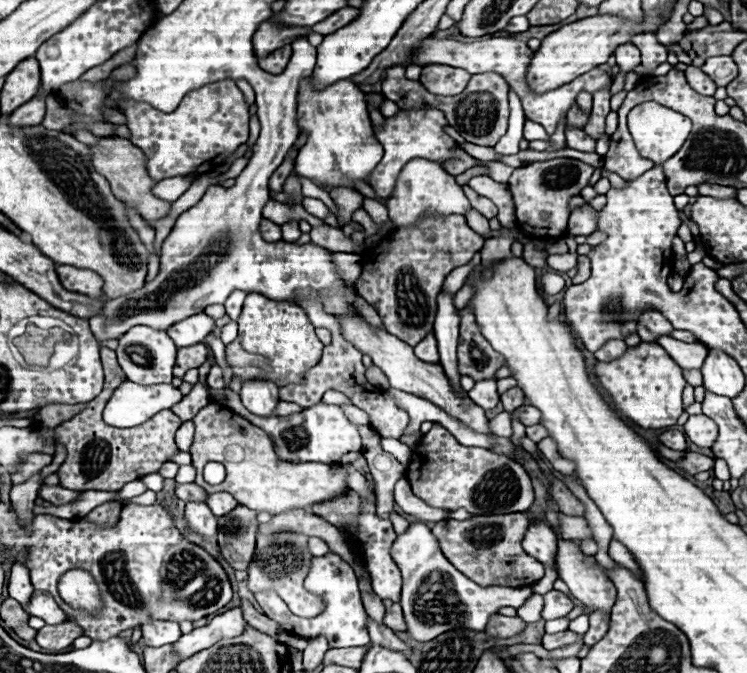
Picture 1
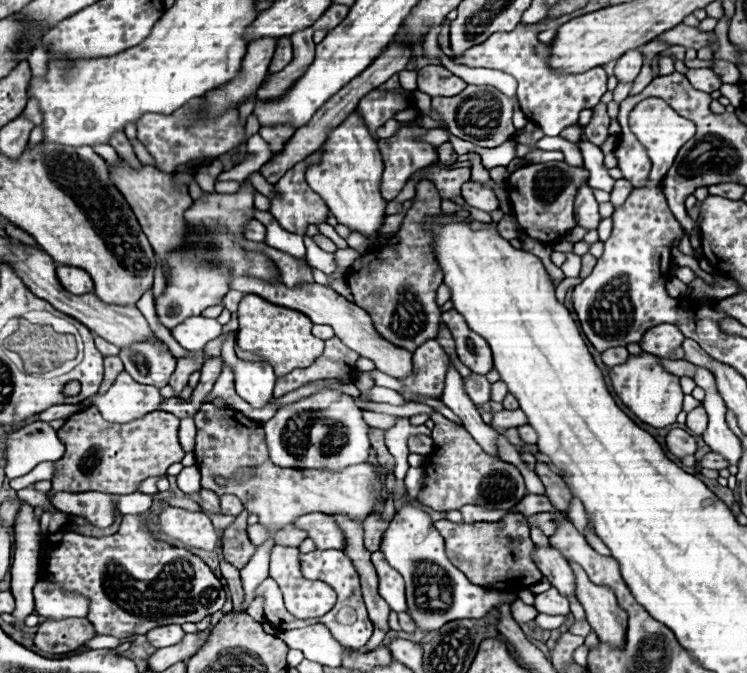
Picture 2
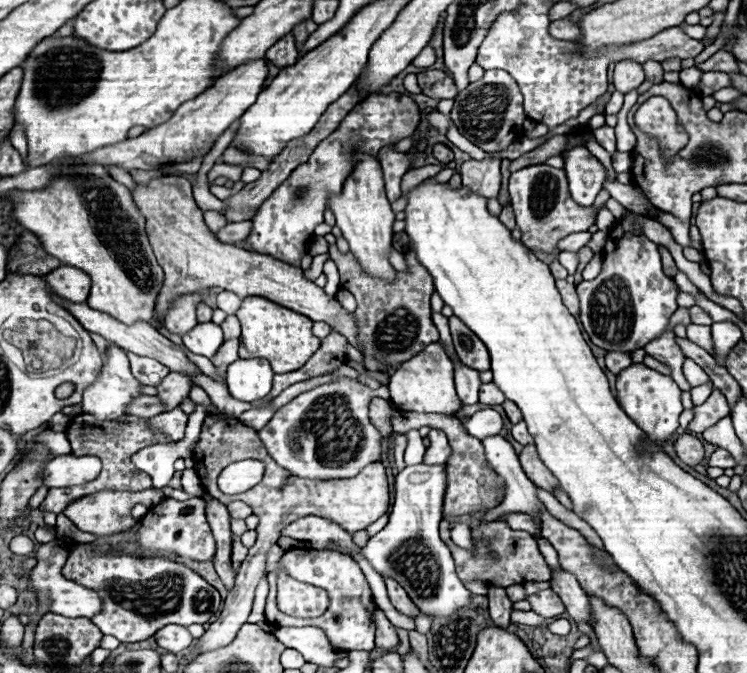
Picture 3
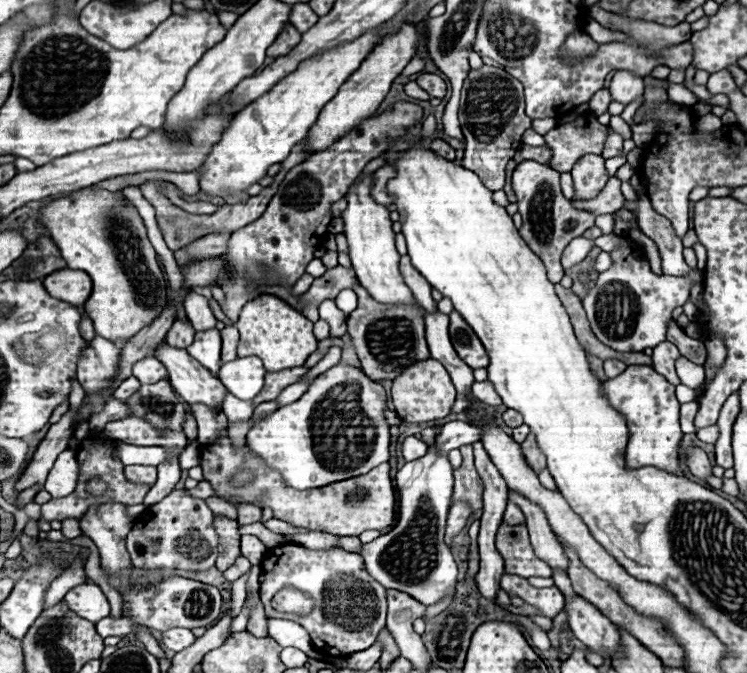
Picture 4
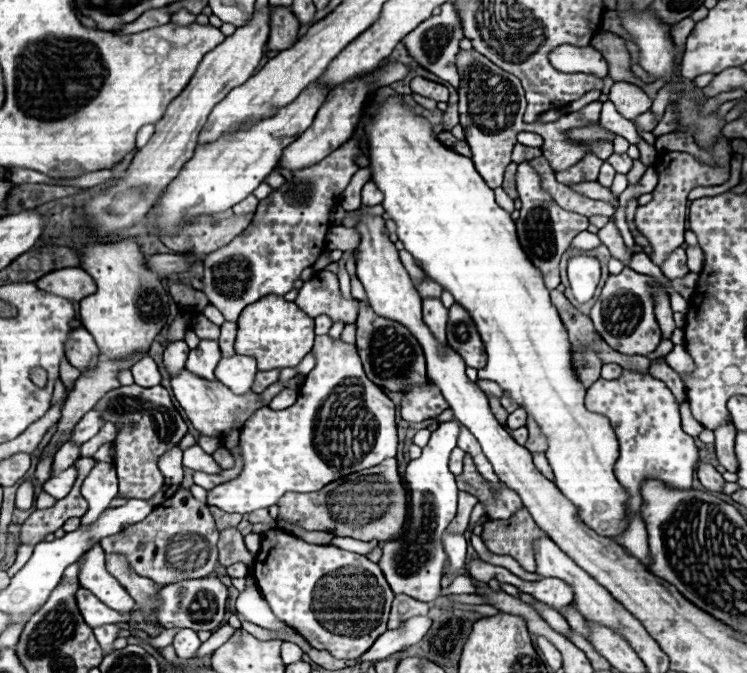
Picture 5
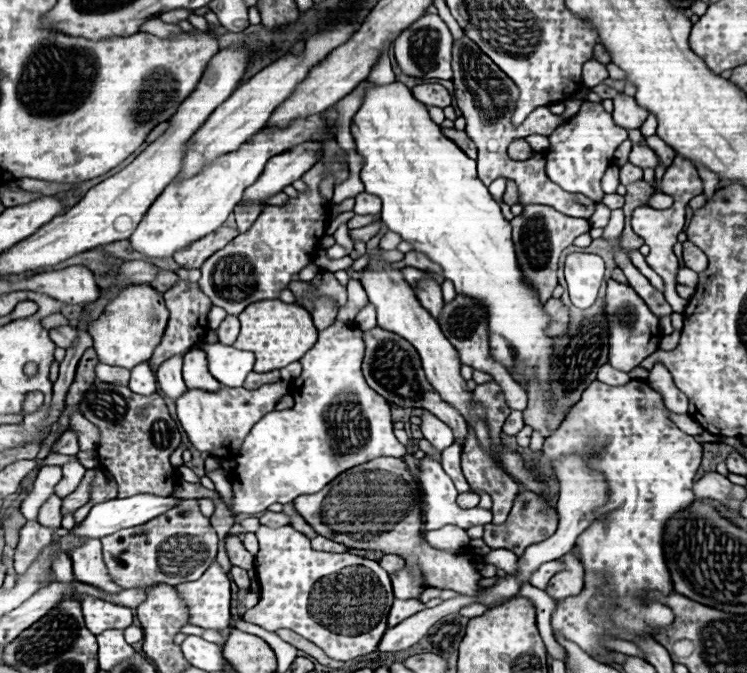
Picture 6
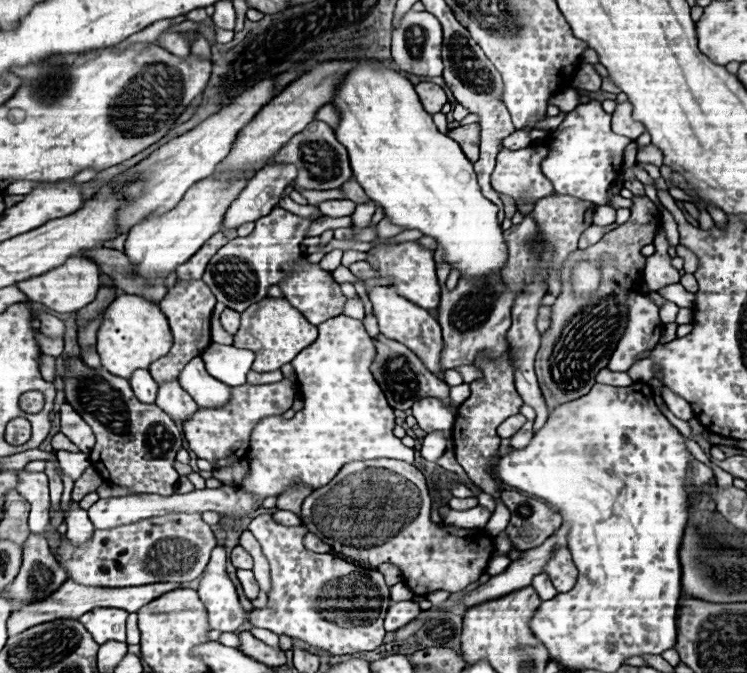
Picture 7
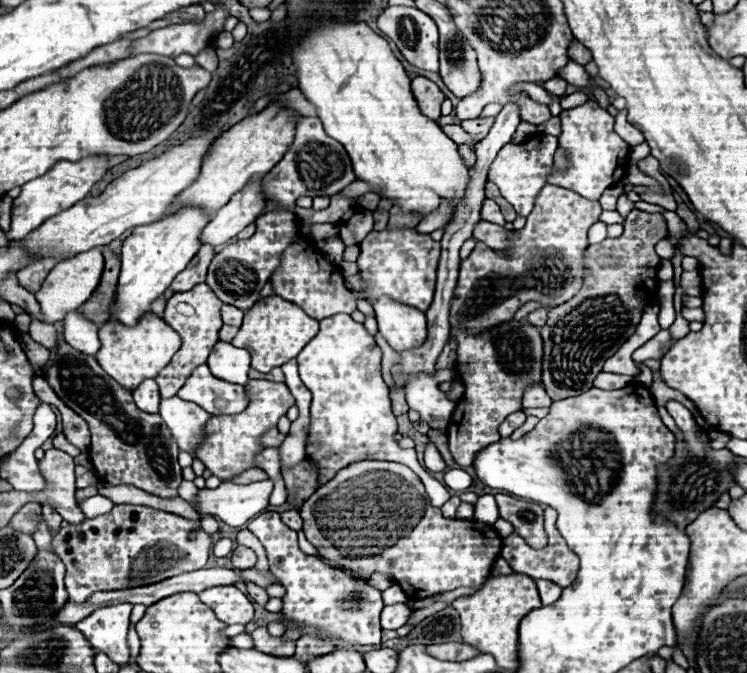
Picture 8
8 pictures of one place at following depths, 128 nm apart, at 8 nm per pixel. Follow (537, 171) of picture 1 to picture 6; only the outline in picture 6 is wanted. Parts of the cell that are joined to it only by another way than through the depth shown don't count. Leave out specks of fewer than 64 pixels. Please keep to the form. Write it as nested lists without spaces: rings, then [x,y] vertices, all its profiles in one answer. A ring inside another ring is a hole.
[[[532,204],[530,208],[524,208],[524,212],[514,220],[510,220],[510,224],[512,224],[512,242],[516,250],[516,260],[522,270],[522,276],[526,284],[530,284],[538,292],[538,300],[544,304],[552,296],[552,290],[558,286],[556,270],[562,250],[568,248],[576,236],[588,232],[590,224],[588,220],[582,218],[562,216],[554,208],[540,204]]]

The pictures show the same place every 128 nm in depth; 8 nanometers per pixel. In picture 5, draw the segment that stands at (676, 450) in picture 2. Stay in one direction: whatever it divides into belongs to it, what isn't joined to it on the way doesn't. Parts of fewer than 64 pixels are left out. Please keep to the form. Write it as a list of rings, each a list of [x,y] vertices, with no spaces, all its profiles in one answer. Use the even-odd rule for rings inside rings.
[[[700,462],[700,466],[698,466],[698,480],[708,492],[722,492],[722,488],[726,484],[722,474],[718,474],[714,466],[704,464],[704,462]]]

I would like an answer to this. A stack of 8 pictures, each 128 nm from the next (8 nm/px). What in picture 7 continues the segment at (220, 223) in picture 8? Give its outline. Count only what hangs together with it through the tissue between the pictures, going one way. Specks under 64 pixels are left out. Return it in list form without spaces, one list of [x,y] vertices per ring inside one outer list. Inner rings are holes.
[[[268,164],[258,170],[226,210],[222,228],[238,228],[266,216],[278,204],[284,188],[296,174],[292,164]]]

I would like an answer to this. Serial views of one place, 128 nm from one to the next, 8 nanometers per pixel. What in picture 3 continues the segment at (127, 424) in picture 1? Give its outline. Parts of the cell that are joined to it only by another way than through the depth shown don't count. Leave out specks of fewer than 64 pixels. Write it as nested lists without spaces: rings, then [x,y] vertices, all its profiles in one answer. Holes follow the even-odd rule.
[[[108,344],[106,354],[104,354],[104,366],[100,368],[96,380],[84,390],[82,410],[86,414],[96,416],[98,420],[118,420],[118,418],[124,416],[126,404],[130,404],[136,396],[140,396],[140,390],[138,388],[140,388],[140,384],[130,374],[126,352],[122,352],[122,348],[118,348],[114,344]]]

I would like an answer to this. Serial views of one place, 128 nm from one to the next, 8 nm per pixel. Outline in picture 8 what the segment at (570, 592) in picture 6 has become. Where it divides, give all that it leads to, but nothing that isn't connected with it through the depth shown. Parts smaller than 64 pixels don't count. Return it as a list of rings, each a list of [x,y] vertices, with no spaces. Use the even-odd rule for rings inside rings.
[[[546,508],[544,510],[544,527],[548,536],[550,536],[550,542],[548,542],[548,546],[544,550],[534,550],[534,548],[530,548],[526,544],[526,540],[522,536],[512,534],[512,536],[502,539],[500,556],[504,560],[508,560],[510,566],[512,566],[512,570],[518,572],[518,574],[532,576],[534,580],[550,580],[550,582],[566,588],[566,586],[570,586],[576,580],[576,574],[578,574],[578,556],[566,546],[566,542],[562,540],[560,532],[556,530],[556,512],[554,512],[554,508]]]

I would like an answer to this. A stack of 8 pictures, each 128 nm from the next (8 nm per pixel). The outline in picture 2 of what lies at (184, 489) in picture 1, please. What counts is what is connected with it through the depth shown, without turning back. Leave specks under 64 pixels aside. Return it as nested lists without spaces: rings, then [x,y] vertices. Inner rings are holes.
[[[200,490],[198,494],[192,494],[190,496],[194,502],[200,504],[200,508],[204,512],[212,512],[212,514],[220,514],[220,498],[214,494],[214,492],[206,492],[206,490]]]

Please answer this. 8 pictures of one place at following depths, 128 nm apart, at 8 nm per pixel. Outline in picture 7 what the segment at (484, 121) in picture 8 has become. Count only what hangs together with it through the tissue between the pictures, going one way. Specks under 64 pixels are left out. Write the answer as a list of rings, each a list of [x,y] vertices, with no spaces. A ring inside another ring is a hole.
[[[480,124],[458,126],[458,128],[450,130],[448,136],[452,136],[452,138],[460,144],[462,152],[464,152],[472,162],[478,160],[478,154],[480,154]]]

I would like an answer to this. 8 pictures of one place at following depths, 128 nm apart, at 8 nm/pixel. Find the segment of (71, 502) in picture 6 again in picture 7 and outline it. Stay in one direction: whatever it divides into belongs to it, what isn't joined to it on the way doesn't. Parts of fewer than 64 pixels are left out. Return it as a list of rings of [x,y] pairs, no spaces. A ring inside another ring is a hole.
[[[90,466],[90,468],[86,468],[84,470],[84,474],[74,482],[74,490],[72,490],[72,500],[76,500],[76,502],[80,502],[86,494],[90,494],[90,492],[94,492],[100,484],[102,484],[104,480],[102,480],[102,476],[98,476],[98,472],[96,472],[96,468],[94,466]]]

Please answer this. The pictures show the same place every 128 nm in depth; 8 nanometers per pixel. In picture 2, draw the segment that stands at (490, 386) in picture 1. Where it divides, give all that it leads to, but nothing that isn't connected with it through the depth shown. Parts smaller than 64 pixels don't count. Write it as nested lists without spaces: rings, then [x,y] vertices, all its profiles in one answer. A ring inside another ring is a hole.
[[[470,374],[464,378],[464,390],[474,404],[490,402],[490,382],[484,376]]]

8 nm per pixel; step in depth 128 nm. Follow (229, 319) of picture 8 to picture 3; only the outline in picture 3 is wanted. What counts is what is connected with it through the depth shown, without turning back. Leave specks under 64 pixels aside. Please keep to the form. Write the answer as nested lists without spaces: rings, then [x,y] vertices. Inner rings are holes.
[[[230,338],[222,344],[222,348],[216,352],[214,356],[214,366],[218,368],[218,372],[224,376],[226,372],[226,366],[232,364],[234,360],[238,360],[238,338]]]

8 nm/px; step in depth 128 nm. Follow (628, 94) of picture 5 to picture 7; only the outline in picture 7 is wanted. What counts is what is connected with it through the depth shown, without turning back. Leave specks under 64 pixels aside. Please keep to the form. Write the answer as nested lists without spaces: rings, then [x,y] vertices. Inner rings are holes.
[[[622,102],[616,106],[616,112],[612,114],[612,130],[616,134],[628,136],[630,140],[636,140],[640,134],[644,134],[642,124],[632,120],[632,104],[630,102]]]

